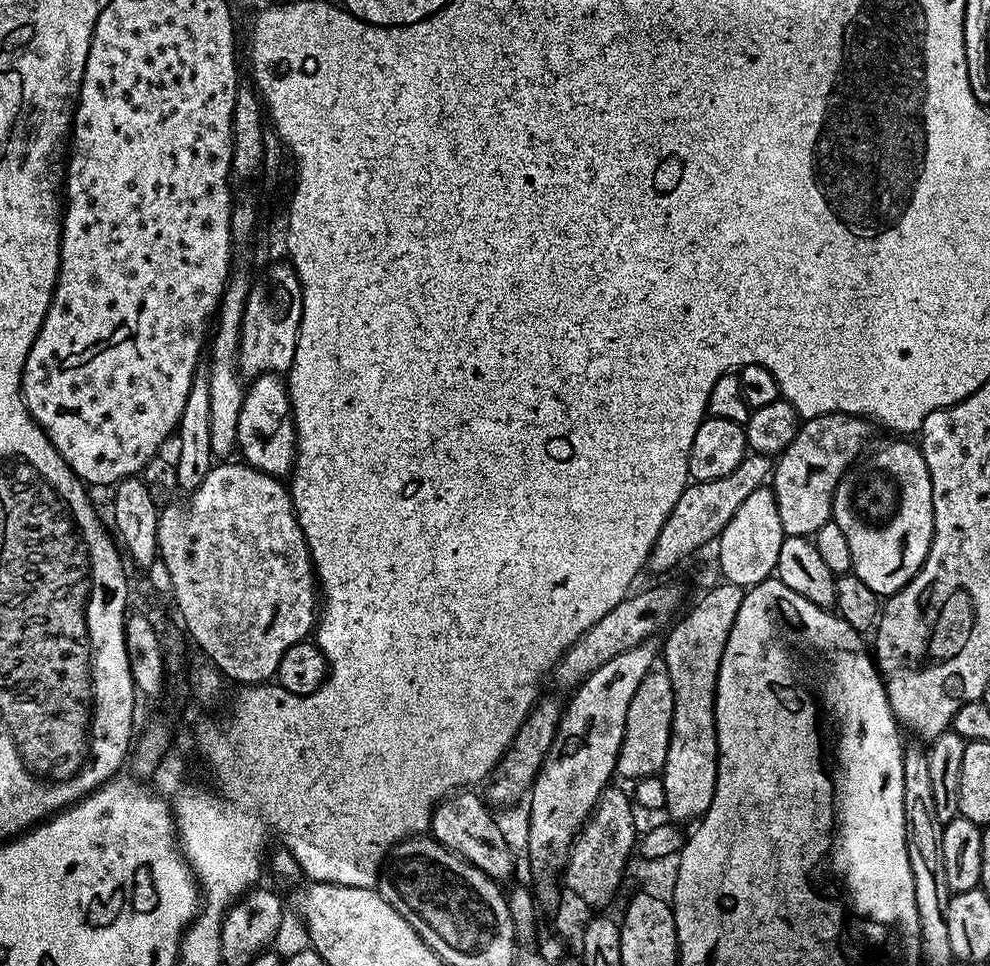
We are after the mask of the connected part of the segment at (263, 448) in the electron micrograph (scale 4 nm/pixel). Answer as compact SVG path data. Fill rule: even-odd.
M279 375L257 376L247 385L244 401L241 402L241 412L238 414L236 443L239 454L241 452L244 455L241 456L243 463L252 468L257 468L259 472L265 472L277 478L287 477L291 473L296 454L296 424L292 420L288 385Z

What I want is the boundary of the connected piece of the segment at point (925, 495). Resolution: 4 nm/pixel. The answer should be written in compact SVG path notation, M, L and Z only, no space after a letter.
M904 438L892 439L896 440L882 445L877 452L869 451L863 459L853 463L838 482L832 499L831 523L842 529L850 546L852 572L881 598L893 596L916 577L932 545L934 530L930 470L924 456L915 443L907 444Z

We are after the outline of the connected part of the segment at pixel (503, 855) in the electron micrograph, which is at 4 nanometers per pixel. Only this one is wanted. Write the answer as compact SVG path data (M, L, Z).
M460 790L455 794L443 799L435 808L432 809L432 823L430 825L431 839L436 840L448 852L455 852L461 856L467 864L473 864L479 872L486 874L489 879L503 882L504 879L513 875L513 857L512 852L508 849L506 839L503 838L502 832L497 824L497 817L488 813L483 802L475 796L475 791Z

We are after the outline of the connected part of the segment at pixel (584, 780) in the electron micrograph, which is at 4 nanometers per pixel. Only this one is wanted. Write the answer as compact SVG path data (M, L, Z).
M653 638L618 654L618 658L610 658L598 670L590 673L585 680L571 693L572 701L563 709L560 725L556 731L554 742L544 755L544 764L540 772L530 785L532 800L527 801L529 808L529 848L528 859L532 863L532 873L539 878L538 884L548 888L552 876L561 871L567 865L568 853L581 828L584 827L589 816L592 815L597 804L600 803L600 795L609 787L611 776L616 772L616 759L620 756L620 747L624 741L626 730L626 718L630 710L630 702L638 690L638 686L644 681L644 677L653 671L655 662L662 652L662 644L659 639Z

